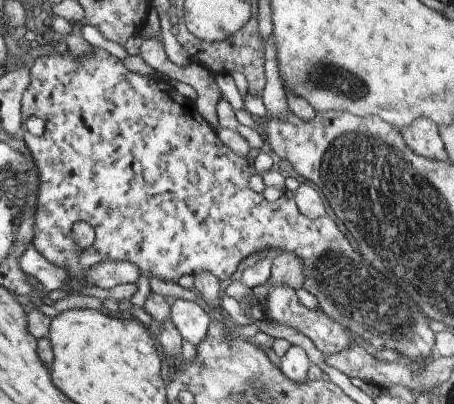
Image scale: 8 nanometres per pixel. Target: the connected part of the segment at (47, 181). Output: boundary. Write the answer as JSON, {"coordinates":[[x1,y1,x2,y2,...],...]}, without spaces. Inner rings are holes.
{"coordinates":[[91,46,86,55,80,59,73,57,68,51,65,54,49,52,40,55,30,69,30,82,23,92,20,101,20,120,24,124,29,116,40,118,45,123,45,130,41,136,31,136,27,131,23,133,22,142,27,148,28,154,34,163,36,169,36,180,38,181,36,200,34,205,34,216,32,219,32,240,31,246,48,264,59,266,70,279,66,281,61,288,70,288,71,291,77,291,81,287,89,287,82,277,93,266,104,261,125,262,133,264,140,276,155,277,167,282,176,282,183,275,197,275,202,271,208,271,218,280,229,278,240,260,243,260,249,254,261,249,274,248,279,251,292,253,296,258,303,262,304,282,302,288,317,299,319,309,326,314,328,318,339,322,351,332,359,336,371,351,381,349,395,349,405,355,404,361,411,363,428,363,436,356,434,346,434,334,428,328,427,319,419,308,401,292,395,284,391,282,378,271,375,271,367,262,362,260,359,252,355,252,345,239,345,236,339,232,337,226,327,215,308,220,302,216,294,204,293,192,283,190,281,196,274,202,267,202,263,196,255,194,249,189,248,179,253,172,245,157,234,154,229,148,225,147,219,141,216,133,211,126,197,113,193,101,178,94,165,80,147,77,129,72,122,65,122,60,108,54,105,50],[80,220,89,224,94,231,94,240,91,247,85,251,76,250,70,236,71,226]]}

